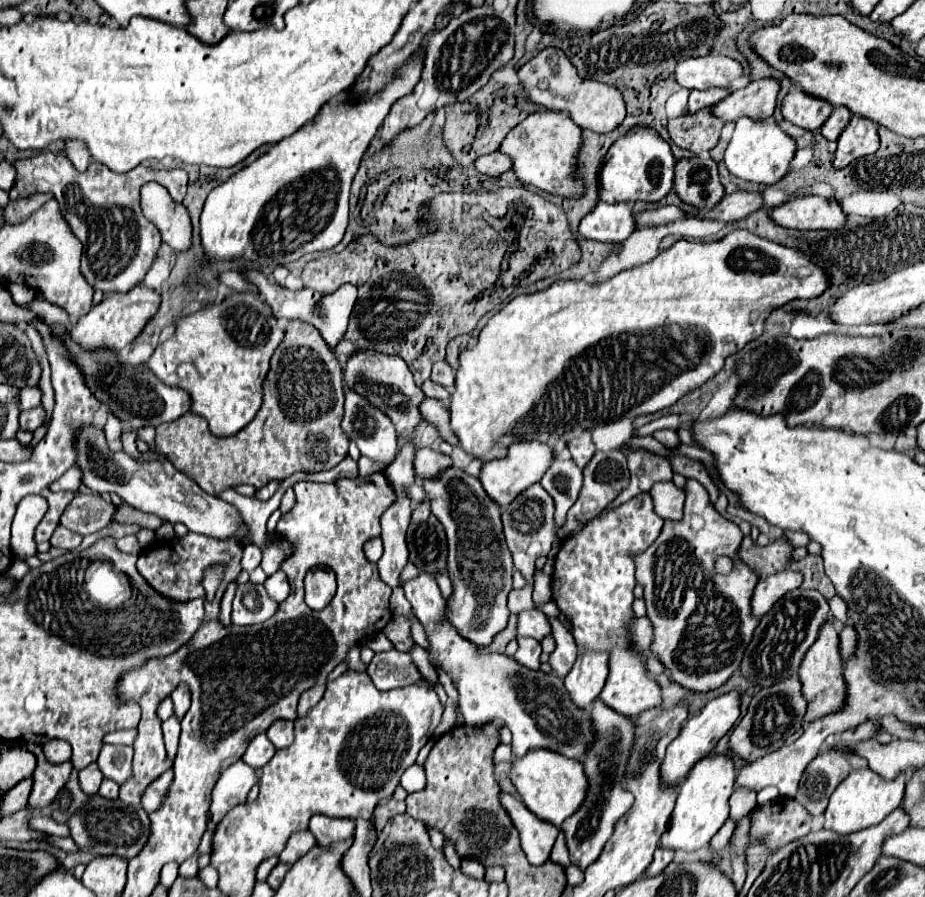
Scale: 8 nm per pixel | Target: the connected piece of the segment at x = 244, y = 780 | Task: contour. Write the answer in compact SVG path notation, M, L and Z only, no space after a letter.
M236 761L220 775L211 794L208 830L214 831L216 825L222 821L222 817L232 807L246 801L246 795L256 781L258 781L256 771L252 767L248 767L244 761Z

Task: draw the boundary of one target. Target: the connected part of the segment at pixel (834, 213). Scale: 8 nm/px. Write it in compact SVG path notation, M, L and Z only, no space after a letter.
M794 197L788 203L770 209L770 217L774 225L786 227L786 229L800 229L800 231L812 231L812 229L840 229L844 227L846 215L840 209L836 199L826 197Z

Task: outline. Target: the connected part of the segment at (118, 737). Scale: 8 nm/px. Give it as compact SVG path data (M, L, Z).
M137 728L126 730L125 732L116 731L107 734L104 739L104 744L113 744L113 745L132 745L136 736L137 736Z

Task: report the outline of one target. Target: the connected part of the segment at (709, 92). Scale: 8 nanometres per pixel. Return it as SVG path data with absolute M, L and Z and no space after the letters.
M706 89L706 91L692 91L688 99L688 111L710 109L724 97L728 97L730 89Z

